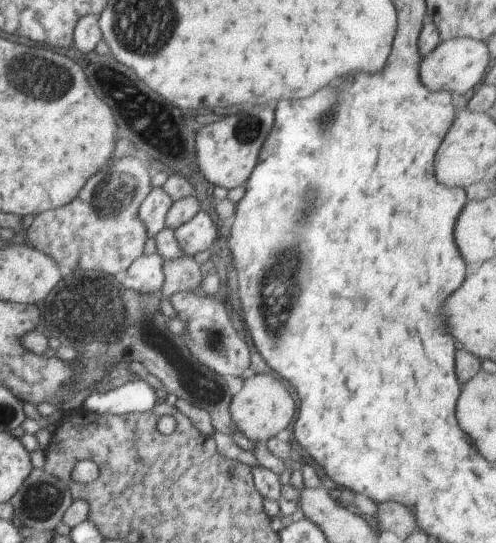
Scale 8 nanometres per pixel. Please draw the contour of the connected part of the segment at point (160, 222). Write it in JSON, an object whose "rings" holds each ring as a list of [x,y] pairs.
{"rings":[[[152,188],[138,209],[138,216],[145,225],[148,237],[156,237],[163,231],[165,218],[174,201],[162,188]]]}

